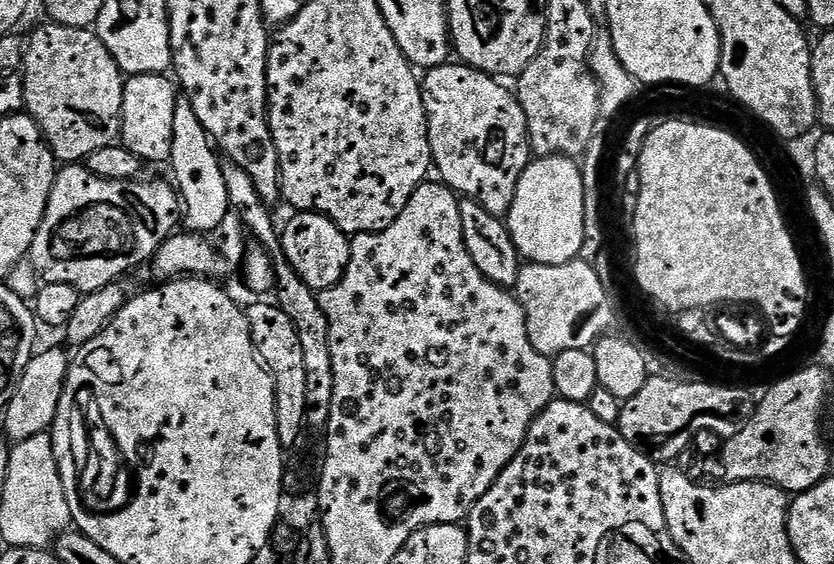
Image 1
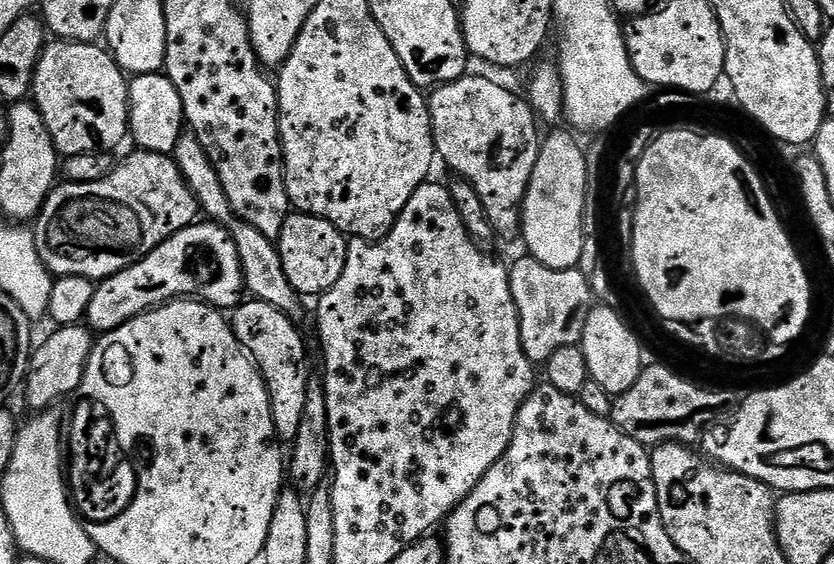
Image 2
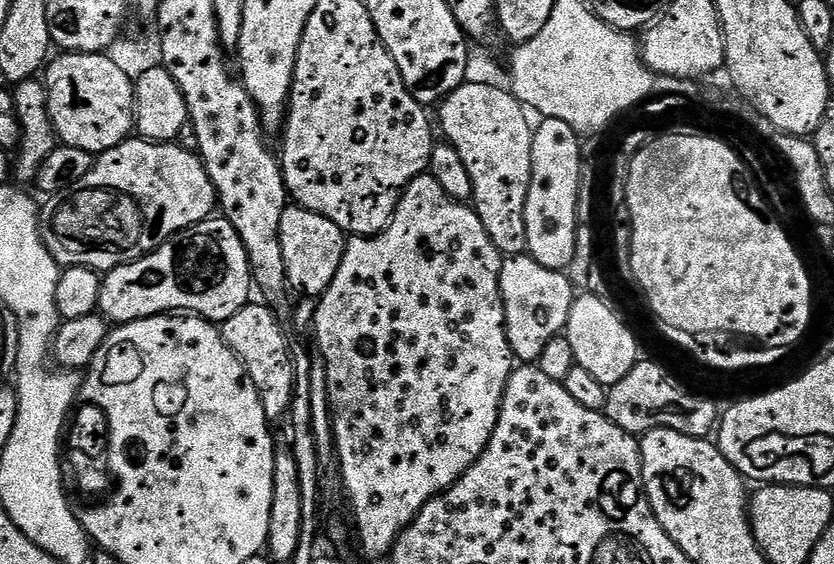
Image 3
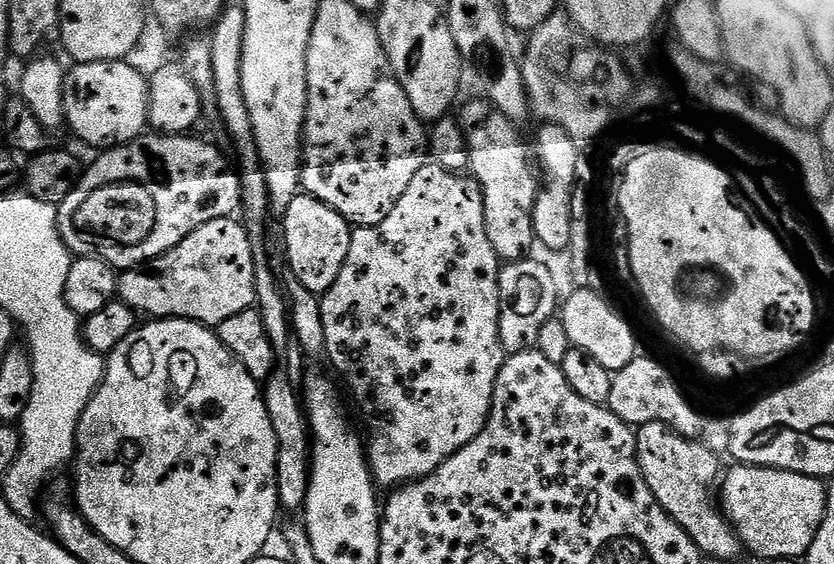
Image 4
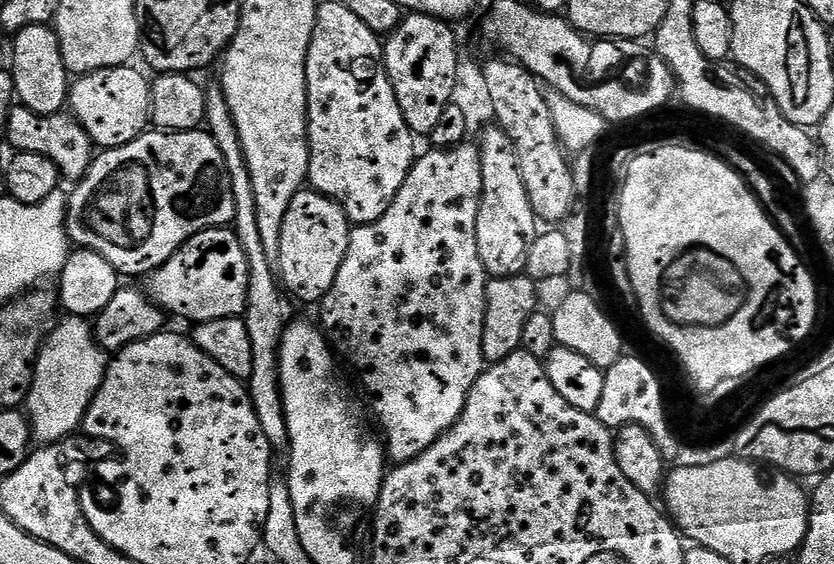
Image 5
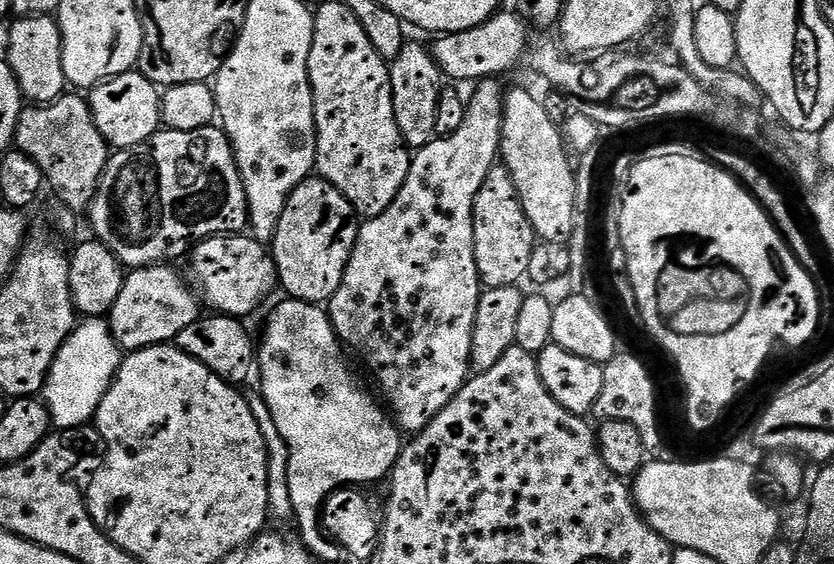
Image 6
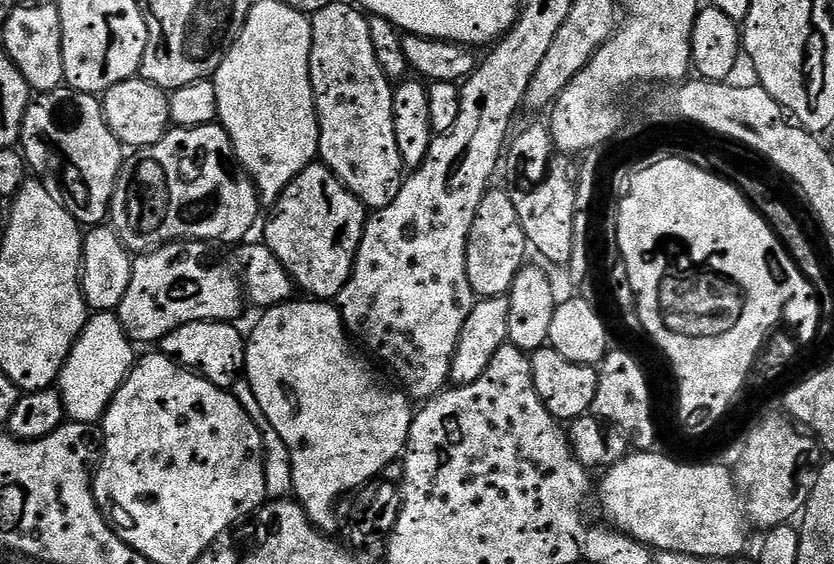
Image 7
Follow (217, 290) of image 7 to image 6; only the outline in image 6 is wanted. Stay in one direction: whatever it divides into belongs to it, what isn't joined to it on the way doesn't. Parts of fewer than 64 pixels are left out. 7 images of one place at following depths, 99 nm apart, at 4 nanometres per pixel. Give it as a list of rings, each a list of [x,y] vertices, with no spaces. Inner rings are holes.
[[[167,263],[153,264],[151,268],[133,268],[125,275],[122,294],[106,317],[116,345],[125,353],[175,341],[186,326],[200,319],[202,304],[193,285],[172,268]]]

